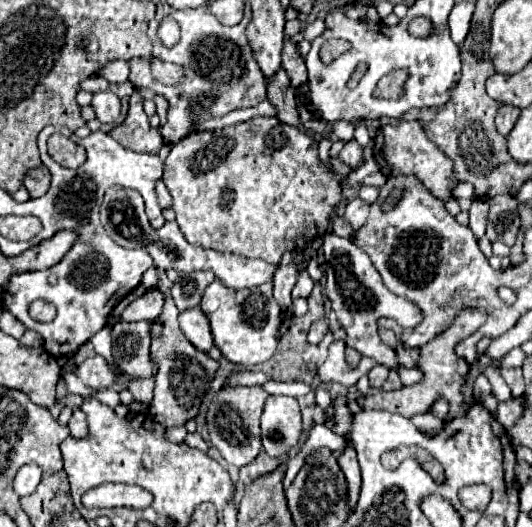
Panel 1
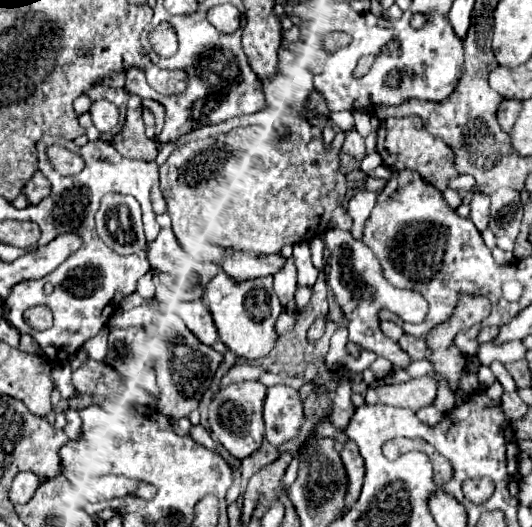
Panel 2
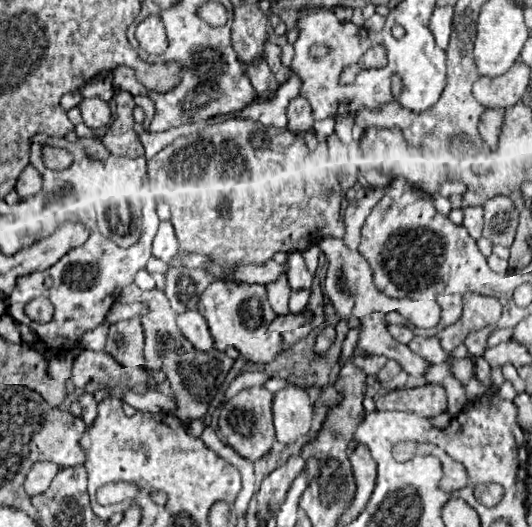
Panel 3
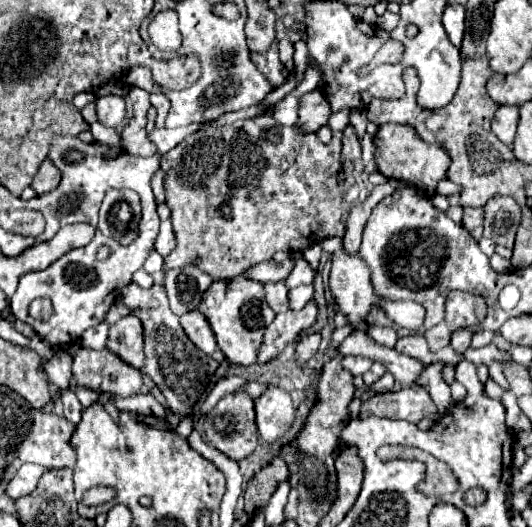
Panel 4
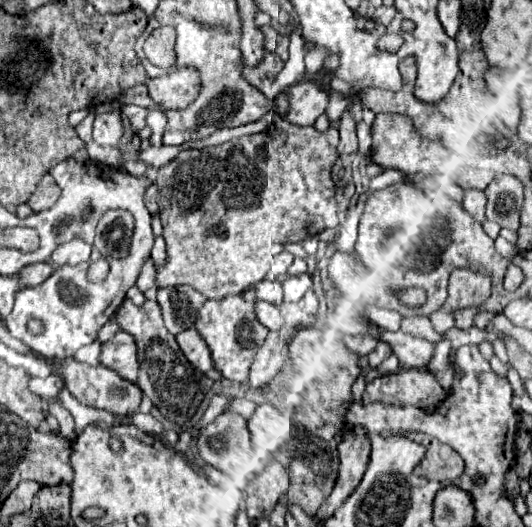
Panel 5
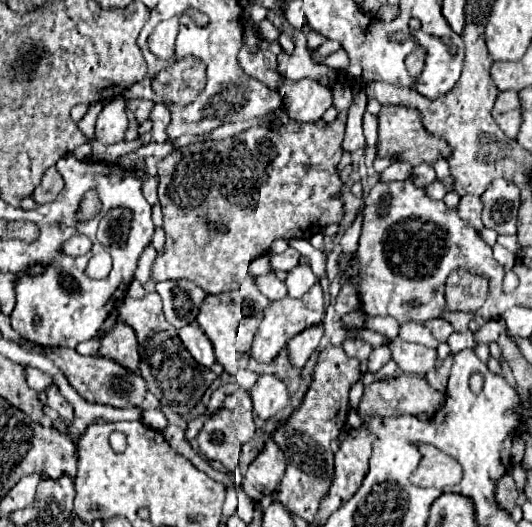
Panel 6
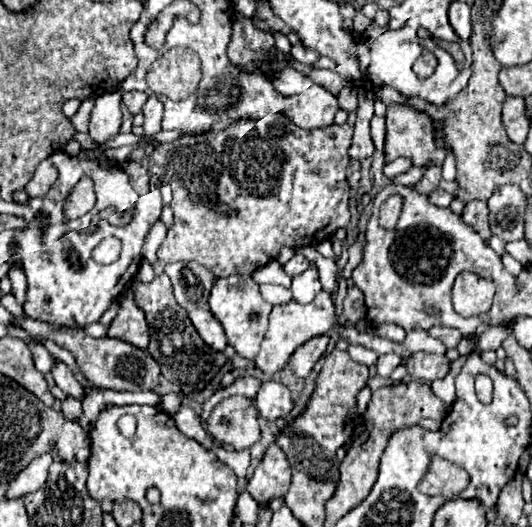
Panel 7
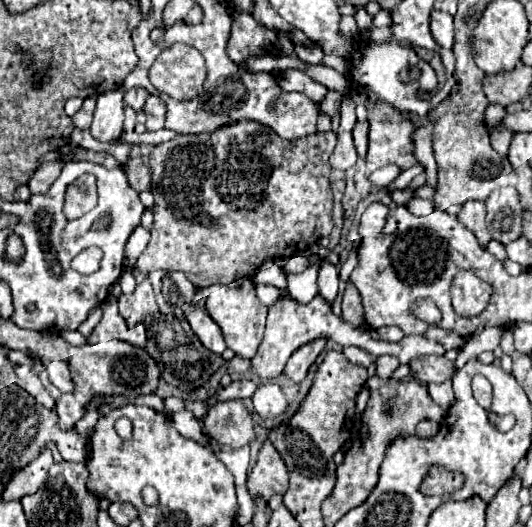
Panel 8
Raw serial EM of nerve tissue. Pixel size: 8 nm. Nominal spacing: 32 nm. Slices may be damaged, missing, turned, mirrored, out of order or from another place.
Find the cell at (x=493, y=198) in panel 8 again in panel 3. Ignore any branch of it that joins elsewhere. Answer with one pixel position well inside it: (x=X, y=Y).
(x=501, y=216)

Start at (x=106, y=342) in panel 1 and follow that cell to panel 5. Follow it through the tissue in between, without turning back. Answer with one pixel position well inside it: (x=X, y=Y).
(x=90, y=355)

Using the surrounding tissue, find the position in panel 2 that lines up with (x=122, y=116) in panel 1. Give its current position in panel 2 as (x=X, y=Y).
(x=119, y=123)

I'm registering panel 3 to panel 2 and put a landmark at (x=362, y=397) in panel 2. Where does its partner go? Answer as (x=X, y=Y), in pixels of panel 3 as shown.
(x=373, y=401)

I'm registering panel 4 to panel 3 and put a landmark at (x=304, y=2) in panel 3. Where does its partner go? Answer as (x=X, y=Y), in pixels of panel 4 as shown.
(x=318, y=0)

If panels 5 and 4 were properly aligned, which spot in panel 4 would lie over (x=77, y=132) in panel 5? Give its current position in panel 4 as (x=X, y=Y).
(x=81, y=114)

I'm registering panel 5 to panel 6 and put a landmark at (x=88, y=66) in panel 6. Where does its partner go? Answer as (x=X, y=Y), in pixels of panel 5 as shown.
(x=86, y=72)

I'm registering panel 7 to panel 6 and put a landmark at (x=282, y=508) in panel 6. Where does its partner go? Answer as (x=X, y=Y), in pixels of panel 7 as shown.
(x=289, y=515)

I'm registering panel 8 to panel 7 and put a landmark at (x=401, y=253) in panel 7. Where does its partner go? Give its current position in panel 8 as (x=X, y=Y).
(x=400, y=254)

